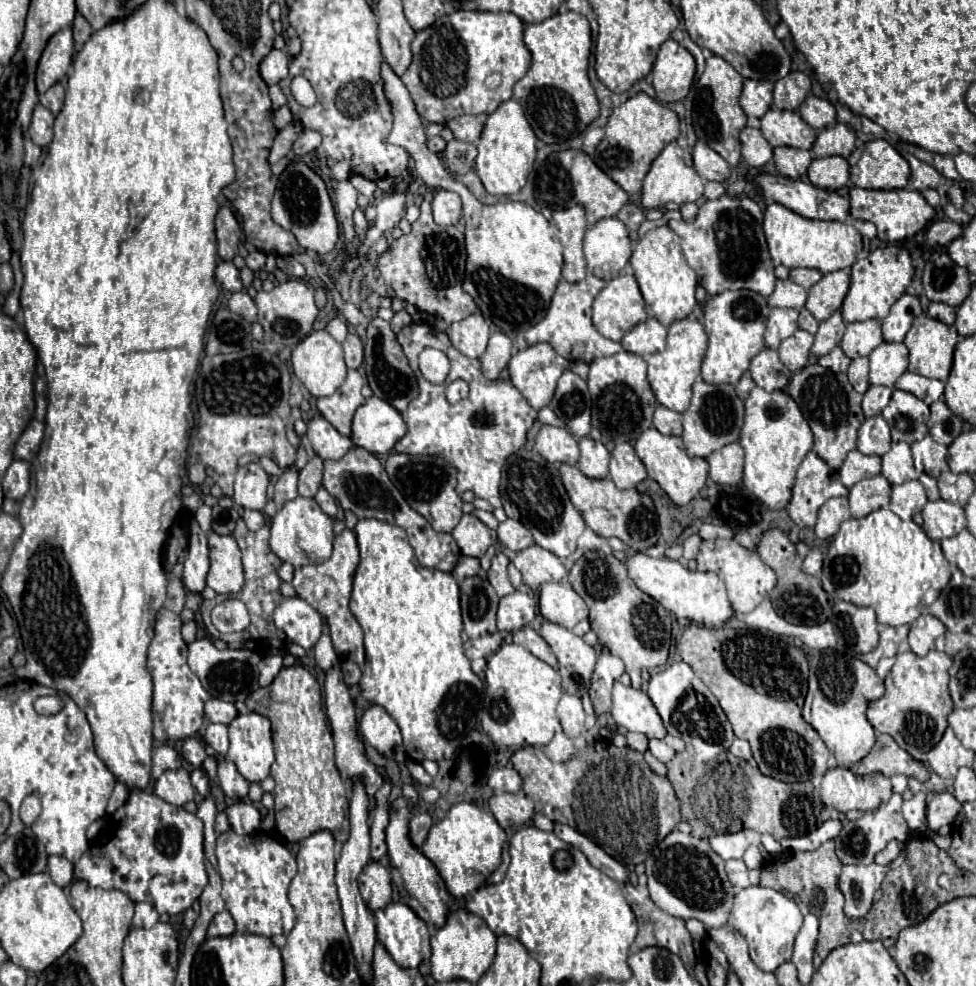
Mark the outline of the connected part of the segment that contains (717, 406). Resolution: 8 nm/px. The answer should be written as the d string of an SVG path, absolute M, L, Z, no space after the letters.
M698 378L692 386L692 400L688 410L684 412L684 432L682 442L690 456L708 458L714 450L720 450L722 446L728 446L738 440L742 422L744 422L744 402L736 396L734 386L730 384L708 384L702 378Z

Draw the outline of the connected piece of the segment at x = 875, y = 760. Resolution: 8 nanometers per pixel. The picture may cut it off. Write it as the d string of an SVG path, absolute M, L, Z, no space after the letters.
M880 734L876 738L876 744L874 744L872 752L858 762L856 772L858 774L880 772L880 774L884 774L888 778L894 776L894 774L904 774L908 778L914 776L920 782L926 782L930 778L930 772L924 768L924 764L914 760L888 734Z

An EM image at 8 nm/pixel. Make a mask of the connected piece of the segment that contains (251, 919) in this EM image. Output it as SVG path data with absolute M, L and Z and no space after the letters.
M228 830L216 838L216 858L222 876L222 900L236 920L238 932L272 938L294 928L296 914L288 902L288 886L296 874L296 858L284 844L268 834L238 836Z

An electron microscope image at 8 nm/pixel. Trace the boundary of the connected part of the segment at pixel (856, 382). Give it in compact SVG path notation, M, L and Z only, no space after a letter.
M854 358L850 368L848 368L848 378L850 378L850 384L854 386L856 392L864 394L870 386L870 380L868 380L868 358Z

